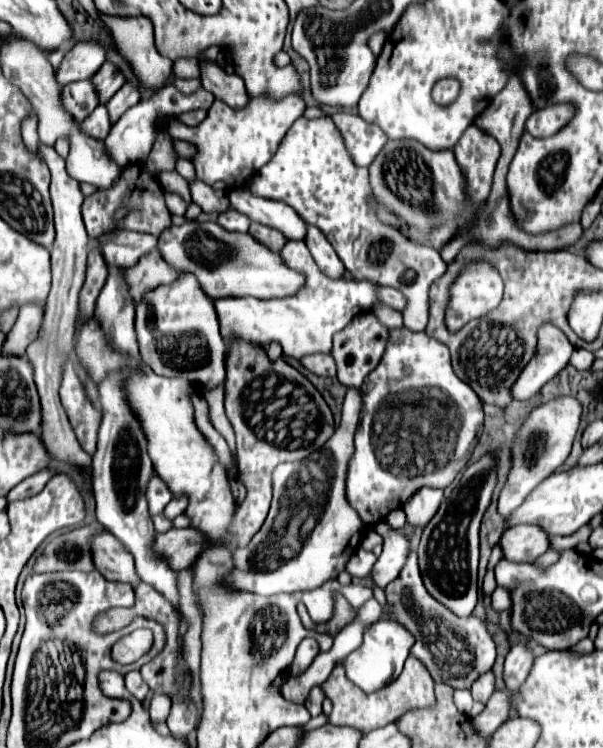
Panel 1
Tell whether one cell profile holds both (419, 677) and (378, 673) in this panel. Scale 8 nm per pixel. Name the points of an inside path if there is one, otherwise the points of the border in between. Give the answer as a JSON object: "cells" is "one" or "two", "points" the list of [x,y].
{"cells":"two","points":[[353,683],[366,693],[376,692],[378,689],[386,687],[397,676],[400,676],[406,659],[409,656]]}

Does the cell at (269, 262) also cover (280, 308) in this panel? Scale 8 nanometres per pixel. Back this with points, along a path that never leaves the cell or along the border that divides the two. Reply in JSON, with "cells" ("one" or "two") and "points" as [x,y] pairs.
{"cells":"two","points":[[237,297],[250,296],[261,300],[283,299],[297,295],[298,291],[306,286],[306,274],[288,267],[283,262],[280,252]]}

